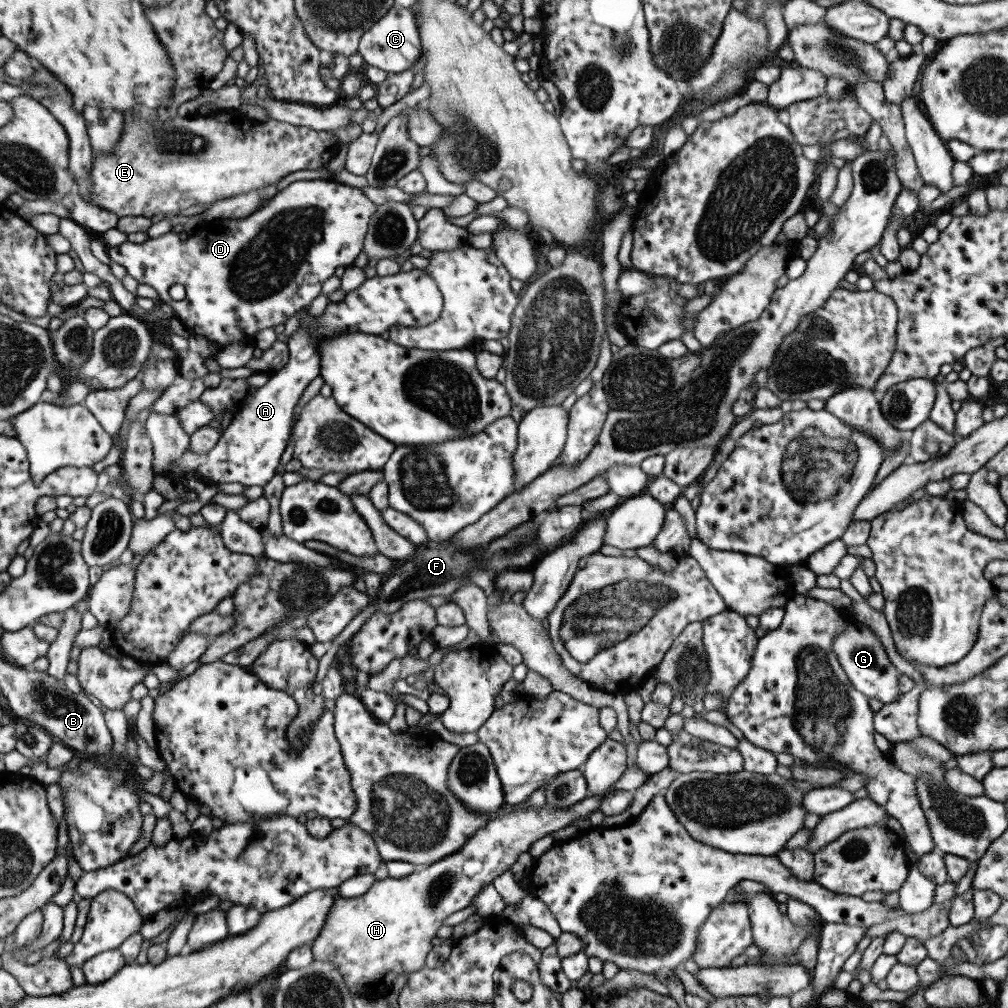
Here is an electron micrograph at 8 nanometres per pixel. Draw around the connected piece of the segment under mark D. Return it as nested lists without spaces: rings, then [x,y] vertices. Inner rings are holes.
[[[310,179],[297,180],[289,183],[273,197],[267,200],[267,204],[255,210],[251,215],[243,218],[233,219],[217,219],[211,222],[204,222],[196,232],[187,236],[185,241],[177,237],[177,233],[170,230],[165,234],[161,234],[156,238],[148,238],[140,244],[131,243],[129,241],[122,242],[114,247],[107,247],[107,256],[111,262],[123,266],[127,275],[134,278],[138,284],[148,284],[156,290],[158,298],[161,302],[168,304],[172,308],[173,316],[180,320],[184,327],[194,336],[202,336],[215,347],[215,353],[219,353],[221,349],[232,343],[245,343],[250,341],[259,330],[263,328],[272,328],[276,324],[281,324],[289,316],[293,316],[299,309],[307,308],[308,304],[320,294],[320,290],[324,280],[327,280],[337,266],[349,267],[352,262],[359,256],[362,251],[365,233],[367,232],[369,217],[377,211],[377,205],[372,204],[371,200],[365,198],[363,191],[357,187],[351,187],[343,183],[339,183],[333,179]],[[173,284],[181,284],[185,291],[182,300],[172,300],[167,293]]]

